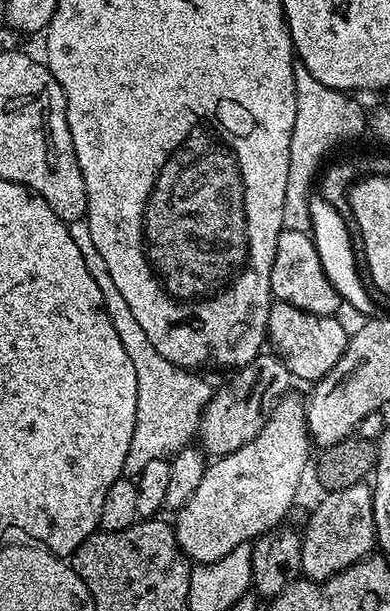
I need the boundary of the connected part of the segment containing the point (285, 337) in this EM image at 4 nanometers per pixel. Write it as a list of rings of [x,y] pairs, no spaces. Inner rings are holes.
[[[272,301],[267,325],[269,346],[279,355],[292,379],[299,381],[300,378],[306,384],[314,384],[335,367],[337,360],[341,360],[347,347],[349,330],[339,320],[335,316],[322,318],[310,314],[301,308],[293,308],[293,304]]]

